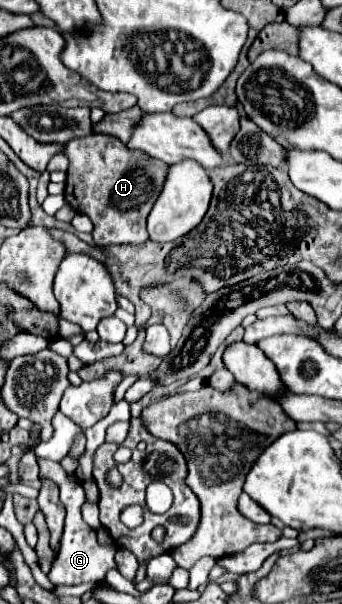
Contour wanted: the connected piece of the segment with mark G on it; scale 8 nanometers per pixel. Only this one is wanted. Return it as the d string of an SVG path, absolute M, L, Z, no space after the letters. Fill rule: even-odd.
M77 484L75 486L75 500L65 500L65 526L63 536L59 542L59 552L55 558L55 572L49 572L49 580L53 584L83 584L83 582L95 582L97 578L105 578L105 572L115 566L115 546L99 546L95 538L95 530L81 518L81 504L85 502L85 492Z

